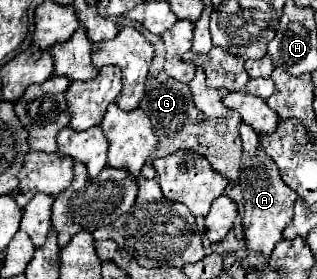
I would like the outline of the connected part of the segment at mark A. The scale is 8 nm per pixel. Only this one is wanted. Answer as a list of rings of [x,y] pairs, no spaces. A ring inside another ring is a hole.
[[[240,125],[240,139],[242,139],[242,165],[240,165],[240,189],[244,195],[244,217],[242,217],[242,227],[244,227],[244,243],[248,253],[262,257],[264,261],[270,259],[272,249],[278,241],[282,241],[282,229],[290,223],[292,217],[292,207],[296,203],[296,193],[284,185],[280,179],[278,167],[266,153],[262,153],[262,145],[258,145],[260,137],[254,129],[248,125]]]

